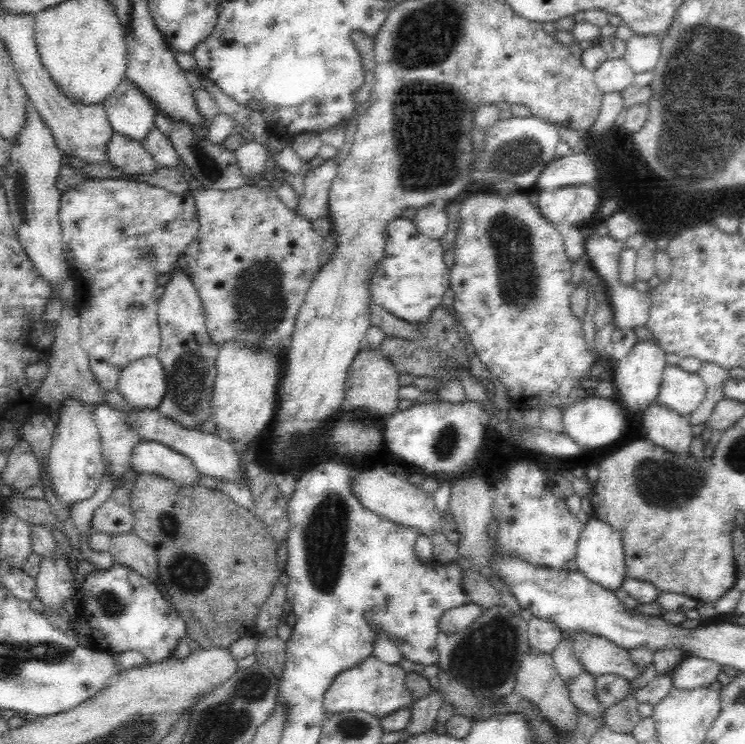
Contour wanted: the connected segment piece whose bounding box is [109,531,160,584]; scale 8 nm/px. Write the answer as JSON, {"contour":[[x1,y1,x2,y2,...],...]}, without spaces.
{"contour":[[118,533,110,535,109,552,113,562,130,567,140,575,160,584,159,568,153,547,146,544,136,533]]}

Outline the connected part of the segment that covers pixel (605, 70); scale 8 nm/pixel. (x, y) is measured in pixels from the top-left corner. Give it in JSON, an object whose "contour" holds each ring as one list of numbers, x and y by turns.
{"contour":[[622,56,606,59,595,71,594,82,603,93,622,92,628,85,634,83,635,72]]}

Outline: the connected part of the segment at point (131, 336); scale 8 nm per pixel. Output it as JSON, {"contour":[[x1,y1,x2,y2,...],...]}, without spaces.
{"contour":[[128,176,119,178,99,178,92,177,84,179,74,188,68,189,61,193,59,210,59,221,61,224,61,245,69,261,69,276,75,282,74,303,80,314,81,339,80,345,87,353,89,366,94,379,98,382,103,392,112,392,116,389,119,382,121,370,134,363,136,360,142,360,146,356,157,356,161,346,161,331,157,318,158,298,154,298,154,290,158,287,155,283,156,277,163,272,171,271,178,262,178,256,184,253,190,242,197,237,200,223,198,222,198,213,196,213,196,203,194,203,194,195,190,195,188,191,183,193,173,193,165,188,156,185,150,185,146,181,136,181]]}

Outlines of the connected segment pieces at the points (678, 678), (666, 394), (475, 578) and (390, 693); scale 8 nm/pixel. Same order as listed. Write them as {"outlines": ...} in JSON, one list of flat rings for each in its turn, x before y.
{"outlines":[[[687,655,670,672,674,687,682,690,692,690,698,687,707,687,717,679,722,671,722,665,700,658,696,655]],[[667,365,656,402,678,414,688,416,702,404,705,393,705,385,697,373,690,374,678,365]],[[474,569,463,571,461,584,465,593,470,597,470,602,478,604,483,610,502,605,502,597,498,594,497,588,490,584,482,573]],[[374,655,369,656,336,676,325,692,324,710,327,713,361,710,381,719,398,709,411,707,416,700,405,685,406,673,399,664,388,664]]]}

